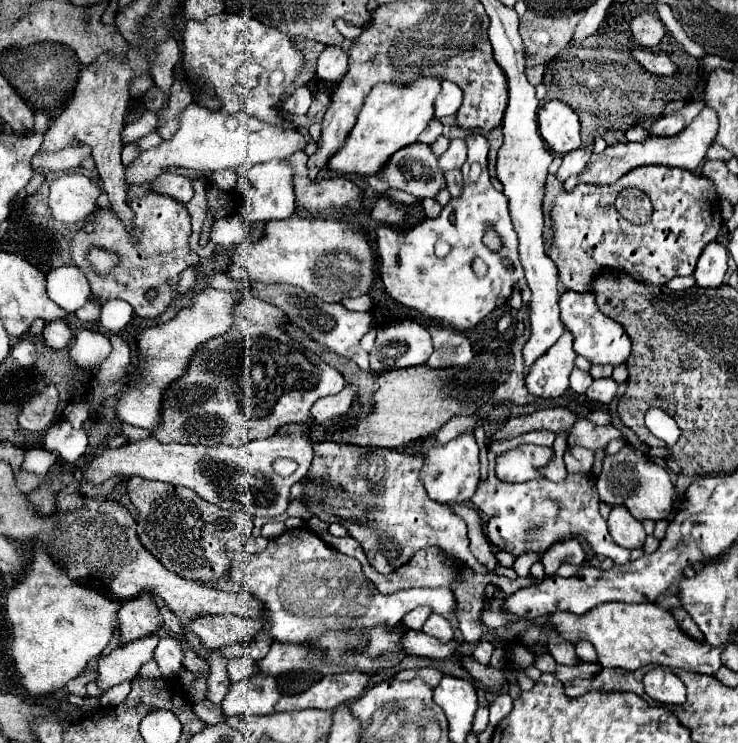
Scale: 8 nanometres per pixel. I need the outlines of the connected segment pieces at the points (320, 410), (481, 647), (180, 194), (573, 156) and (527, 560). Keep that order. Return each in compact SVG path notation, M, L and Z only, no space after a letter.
M346 384L340 394L328 396L328 398L320 398L314 404L314 408L312 408L312 412L314 412L312 418L316 420L316 424L326 422L332 416L344 414L350 408L350 402L356 400L356 392L358 392L358 386L356 384Z
M480 642L474 650L474 658L480 662L480 664L490 664L490 658L492 658L492 652L494 652L494 646L490 642Z
M164 172L152 182L152 192L162 196L172 196L174 200L180 200L182 204L192 200L192 180L180 174Z
M586 146L586 148L578 148L578 150L568 152L568 154L562 158L562 166L560 166L558 172L556 172L556 180L564 182L568 176L580 174L580 172L584 170L584 166L588 164L590 156L592 156L592 146Z
M530 552L530 554L526 554L526 556L516 558L514 564L512 564L512 570L514 570L520 578L524 578L524 576L528 574L528 570L530 570L530 566L532 566L534 562L538 562L538 556L534 556L534 554Z

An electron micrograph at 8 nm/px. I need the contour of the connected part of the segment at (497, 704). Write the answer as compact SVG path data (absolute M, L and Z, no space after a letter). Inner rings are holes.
M498 694L490 706L490 724L496 726L512 710L512 698L508 694Z

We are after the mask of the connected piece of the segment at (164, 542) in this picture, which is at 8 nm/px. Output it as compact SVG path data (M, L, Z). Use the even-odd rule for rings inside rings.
M130 478L126 482L130 502L138 510L138 520L136 520L136 532L142 542L142 546L156 556L156 560L162 562L162 566L186 580L196 580L196 582L216 582L224 578L230 570L232 562L232 552L226 550L226 542L230 536L234 536L234 524L252 524L252 516L242 514L242 512L228 512L222 510L216 504L208 504L204 498L200 498L196 492L184 486L172 486L164 484L158 480L146 480L146 478Z

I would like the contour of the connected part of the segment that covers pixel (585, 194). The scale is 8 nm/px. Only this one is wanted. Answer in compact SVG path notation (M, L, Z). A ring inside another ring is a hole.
M662 164L634 168L632 172L626 172L626 176L616 180L616 184L602 184L602 186L578 184L572 192L562 192L560 196L554 198L554 202L550 204L550 218L552 218L552 238L546 240L546 250L548 256L554 260L554 264L558 266L558 280L562 282L564 290L574 292L590 292L590 280L608 270L626 272L634 280L648 282L652 286L662 286L674 276L692 276L702 250L706 248L706 244L716 240L722 228L720 204L712 180L690 170ZM628 186L642 190L650 198L654 210L652 220L648 224L630 224L628 220L620 218L618 210L614 208L618 192Z

